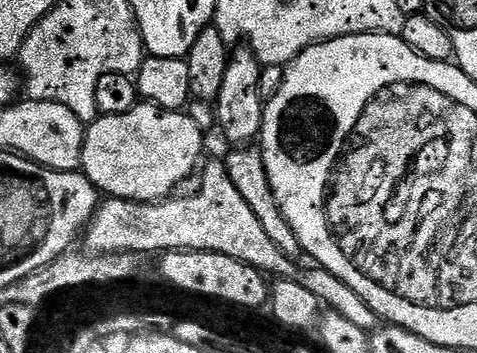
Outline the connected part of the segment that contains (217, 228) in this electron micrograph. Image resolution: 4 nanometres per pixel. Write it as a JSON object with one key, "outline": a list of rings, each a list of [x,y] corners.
{"outline":[[[220,159],[206,163],[200,169],[201,181],[194,192],[186,196],[174,194],[152,204],[140,204],[138,200],[106,199],[89,221],[83,233],[83,244],[90,253],[99,252],[218,252],[227,254],[262,274],[270,274],[282,280],[297,280],[298,261],[283,254],[271,237],[263,230],[259,218],[255,218],[251,206],[243,202],[239,190],[231,183],[224,163]]]}

